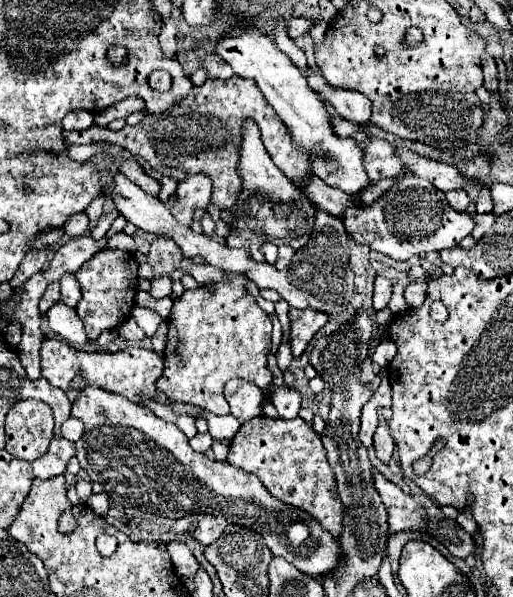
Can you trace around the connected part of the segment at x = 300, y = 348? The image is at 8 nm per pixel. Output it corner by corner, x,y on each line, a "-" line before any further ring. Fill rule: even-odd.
289,309
289,319
291,319
291,329
289,329
291,353
293,353
293,357
301,357
301,353
305,351
311,337
327,323
329,317
323,315
323,311

